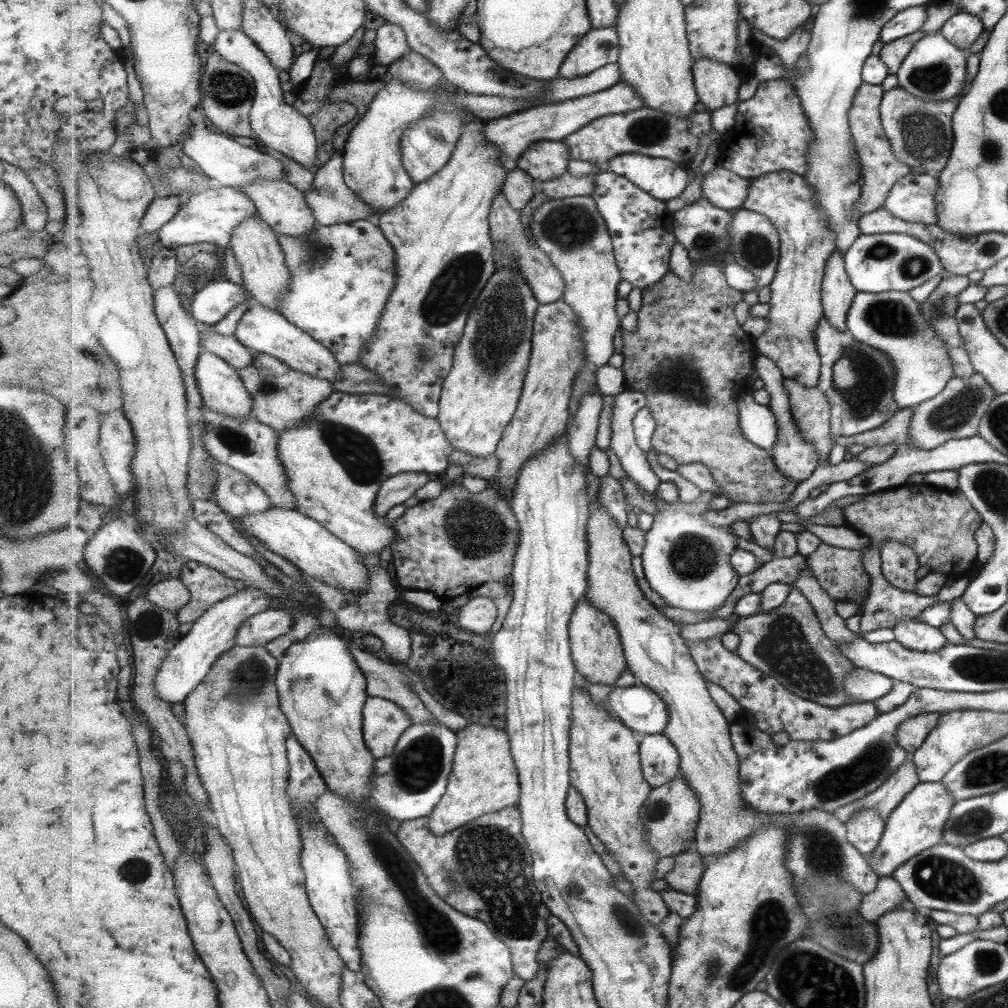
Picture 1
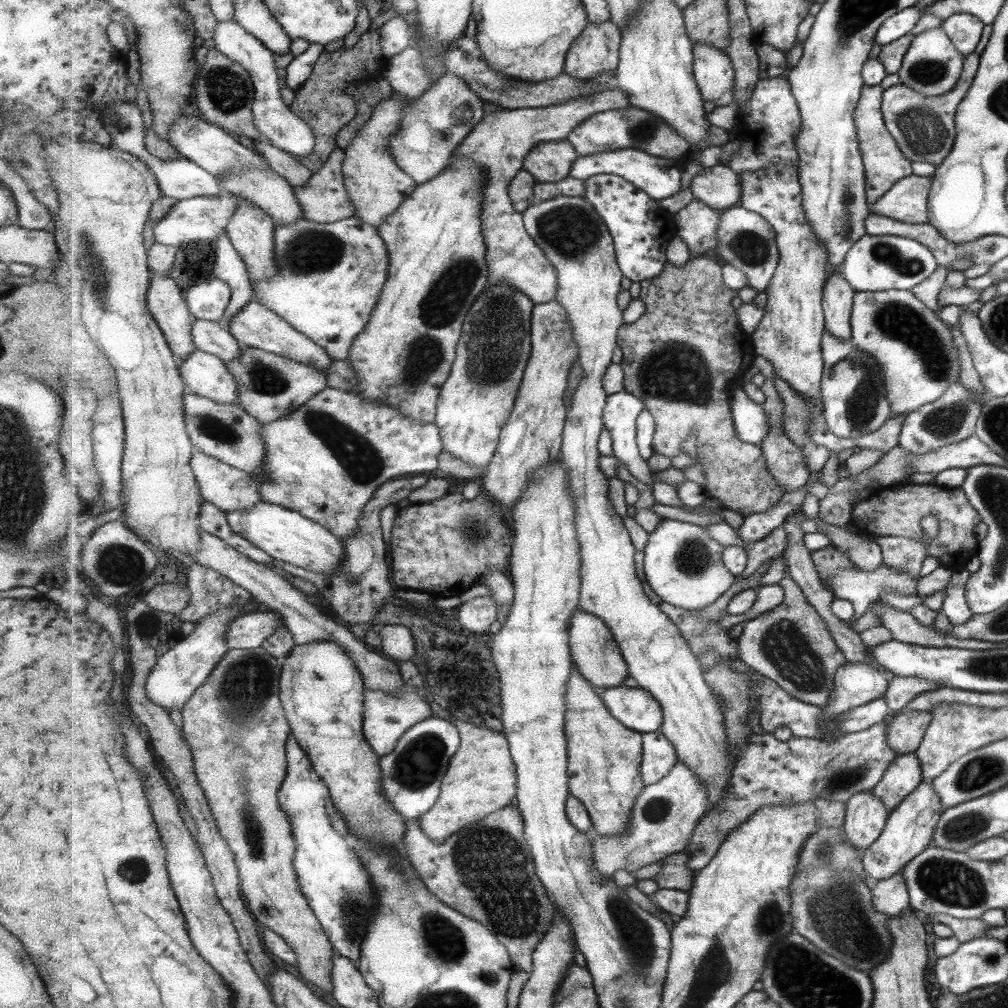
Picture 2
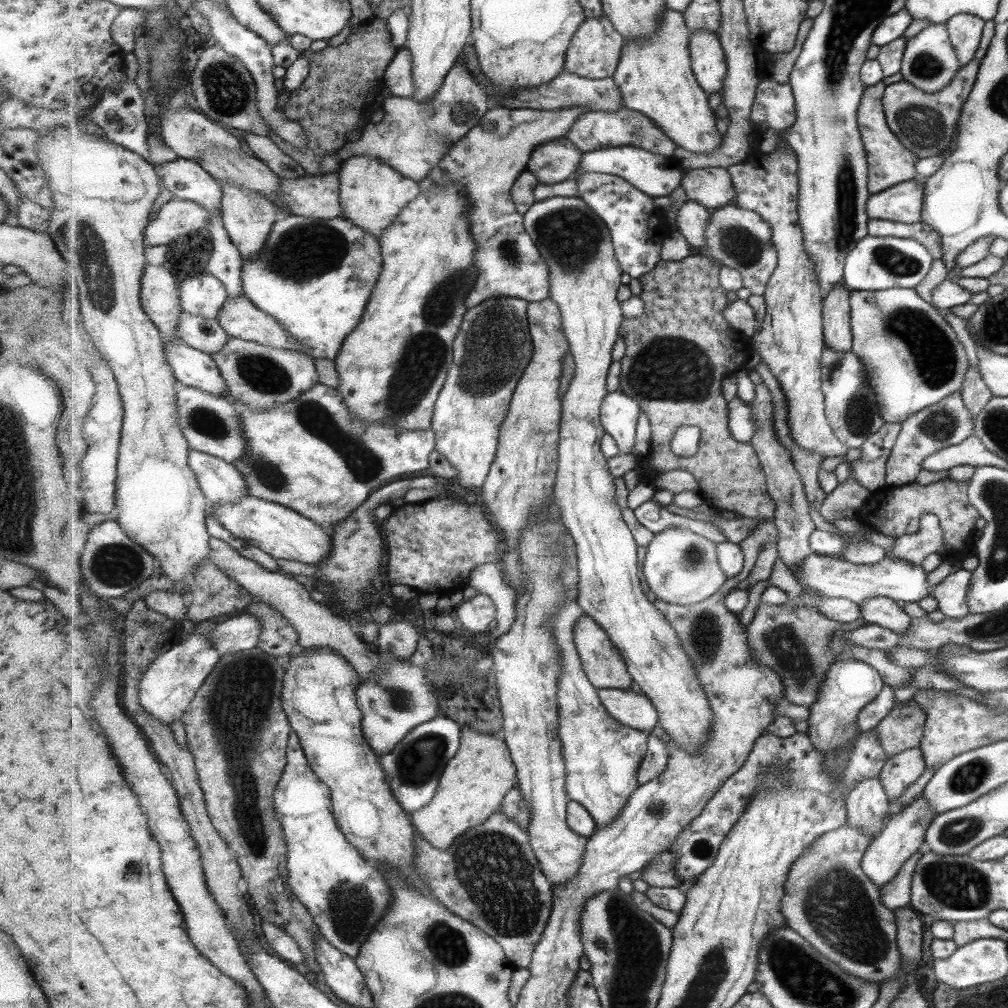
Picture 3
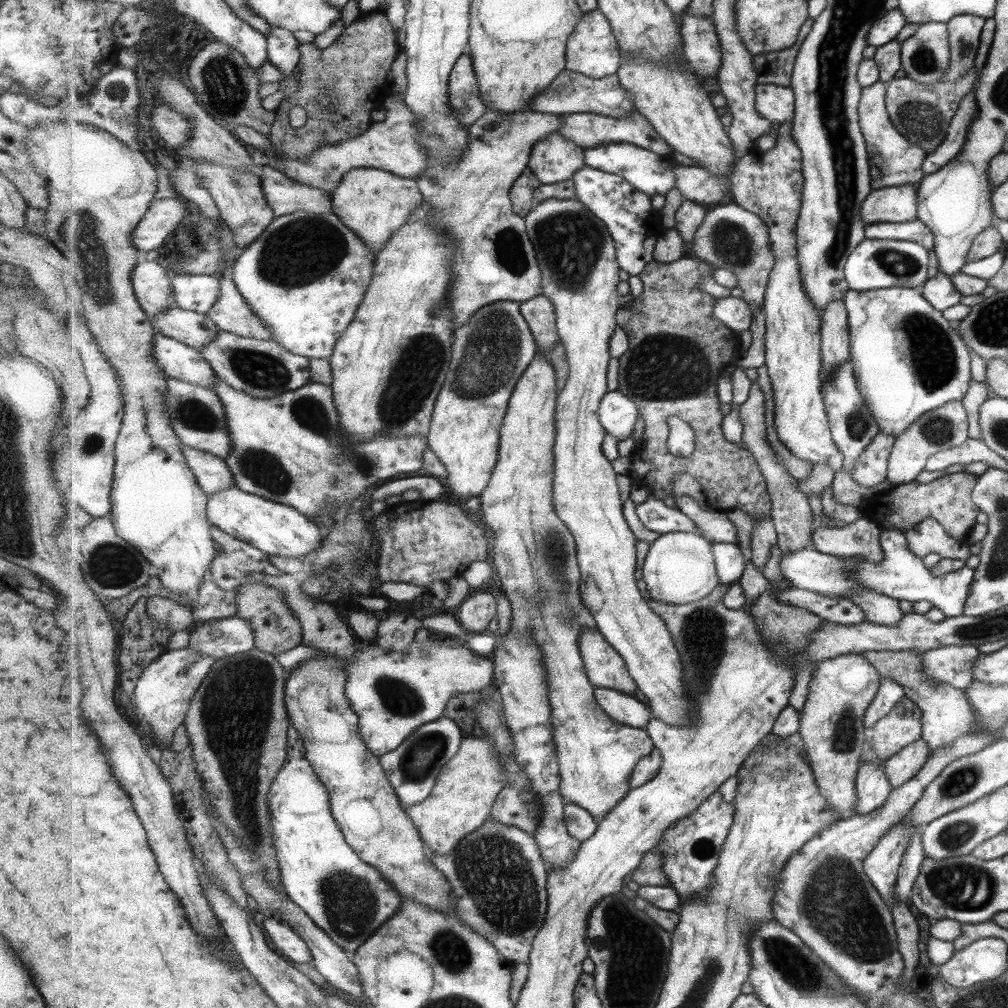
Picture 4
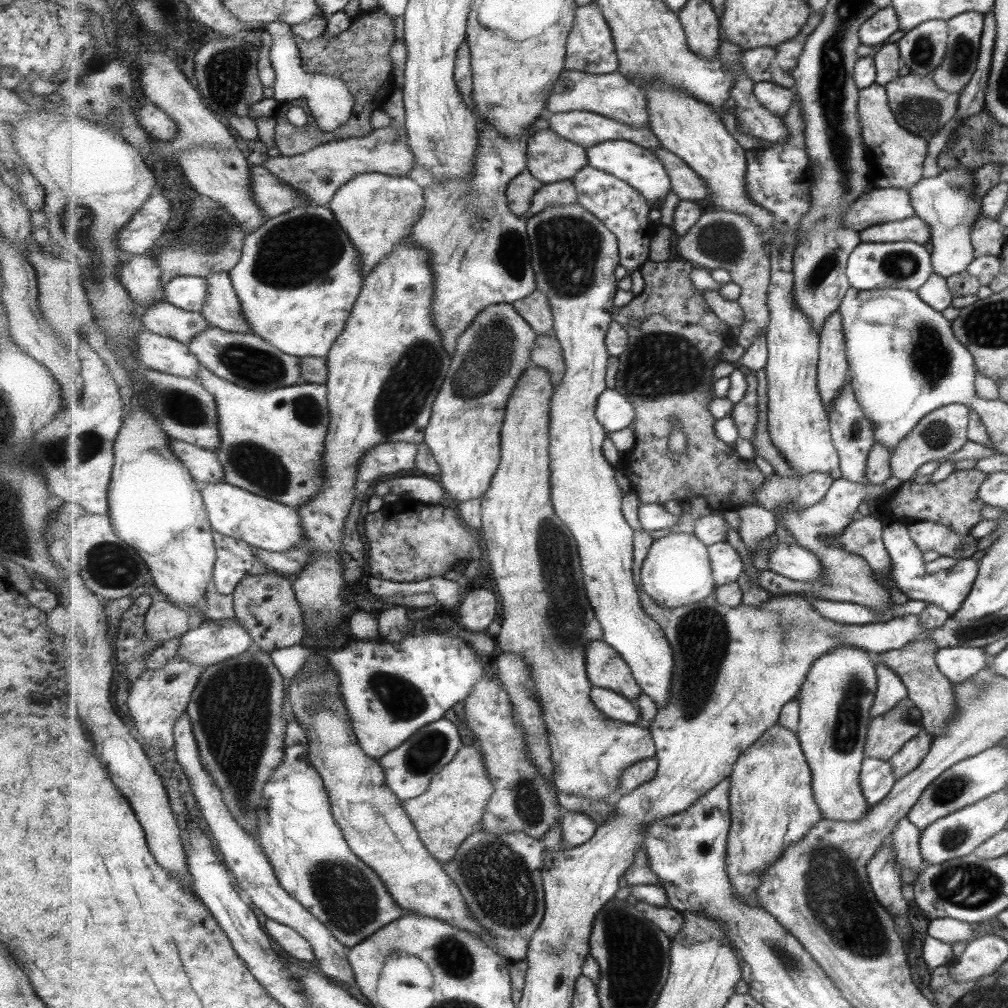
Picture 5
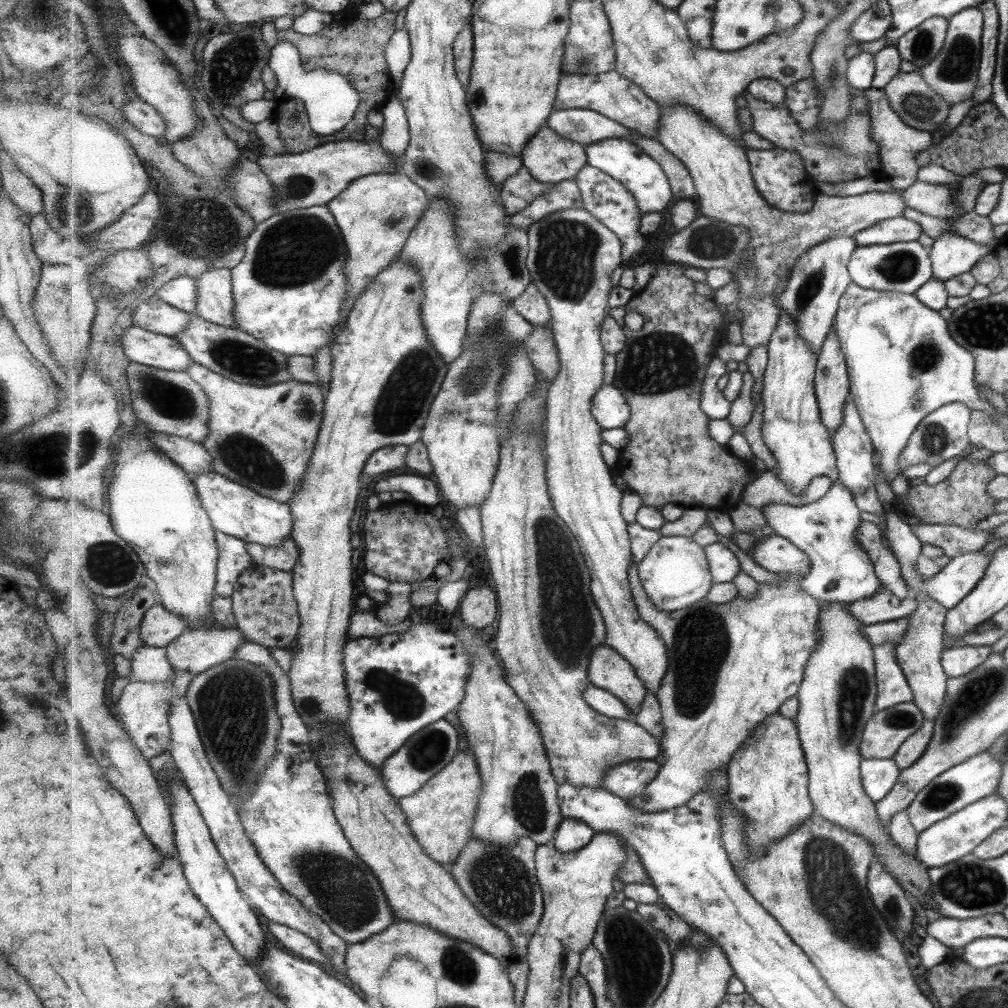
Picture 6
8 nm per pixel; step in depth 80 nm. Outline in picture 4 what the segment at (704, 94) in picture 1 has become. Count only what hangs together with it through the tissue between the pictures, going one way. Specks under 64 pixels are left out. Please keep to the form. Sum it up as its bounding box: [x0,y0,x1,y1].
[682,14,723,77]

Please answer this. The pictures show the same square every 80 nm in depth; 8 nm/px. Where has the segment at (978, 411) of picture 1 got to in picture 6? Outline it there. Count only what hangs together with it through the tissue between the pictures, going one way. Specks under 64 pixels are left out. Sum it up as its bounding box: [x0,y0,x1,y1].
[898,402,970,474]

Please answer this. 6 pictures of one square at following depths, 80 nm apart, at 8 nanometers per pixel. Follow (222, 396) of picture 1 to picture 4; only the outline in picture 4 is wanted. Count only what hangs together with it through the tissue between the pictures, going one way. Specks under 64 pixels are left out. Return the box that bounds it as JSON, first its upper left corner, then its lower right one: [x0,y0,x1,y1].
[153,332,218,389]

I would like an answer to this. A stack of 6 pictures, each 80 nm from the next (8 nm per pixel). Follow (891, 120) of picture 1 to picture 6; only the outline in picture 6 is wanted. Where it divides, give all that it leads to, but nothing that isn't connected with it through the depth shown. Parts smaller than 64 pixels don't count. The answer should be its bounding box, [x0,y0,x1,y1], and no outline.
[882,72,949,133]

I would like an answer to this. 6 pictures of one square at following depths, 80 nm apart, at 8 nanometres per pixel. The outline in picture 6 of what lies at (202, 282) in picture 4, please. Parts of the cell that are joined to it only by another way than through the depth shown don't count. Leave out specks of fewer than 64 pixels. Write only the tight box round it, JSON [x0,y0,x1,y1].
[156,276,199,313]

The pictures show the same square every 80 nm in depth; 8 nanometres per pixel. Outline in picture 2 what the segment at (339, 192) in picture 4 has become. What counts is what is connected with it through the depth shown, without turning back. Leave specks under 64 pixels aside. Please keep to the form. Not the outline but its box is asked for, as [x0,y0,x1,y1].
[344,93,419,228]

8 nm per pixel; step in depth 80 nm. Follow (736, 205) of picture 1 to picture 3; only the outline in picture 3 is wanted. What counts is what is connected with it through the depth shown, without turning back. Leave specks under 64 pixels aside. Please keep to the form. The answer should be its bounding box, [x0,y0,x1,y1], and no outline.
[682,167,738,210]

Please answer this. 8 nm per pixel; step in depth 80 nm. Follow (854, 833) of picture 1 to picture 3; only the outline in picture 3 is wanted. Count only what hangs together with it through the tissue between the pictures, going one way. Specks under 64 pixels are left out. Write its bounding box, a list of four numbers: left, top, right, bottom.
[845,776,891,839]

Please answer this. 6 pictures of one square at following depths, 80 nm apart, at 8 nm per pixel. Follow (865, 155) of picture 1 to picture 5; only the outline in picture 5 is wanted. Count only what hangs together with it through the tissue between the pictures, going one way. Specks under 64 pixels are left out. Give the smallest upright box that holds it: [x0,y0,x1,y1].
[859,84,928,189]

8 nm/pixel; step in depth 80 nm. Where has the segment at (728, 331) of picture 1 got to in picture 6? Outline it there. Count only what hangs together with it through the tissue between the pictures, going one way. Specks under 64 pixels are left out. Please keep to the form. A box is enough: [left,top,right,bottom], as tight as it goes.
[609,260,758,512]

